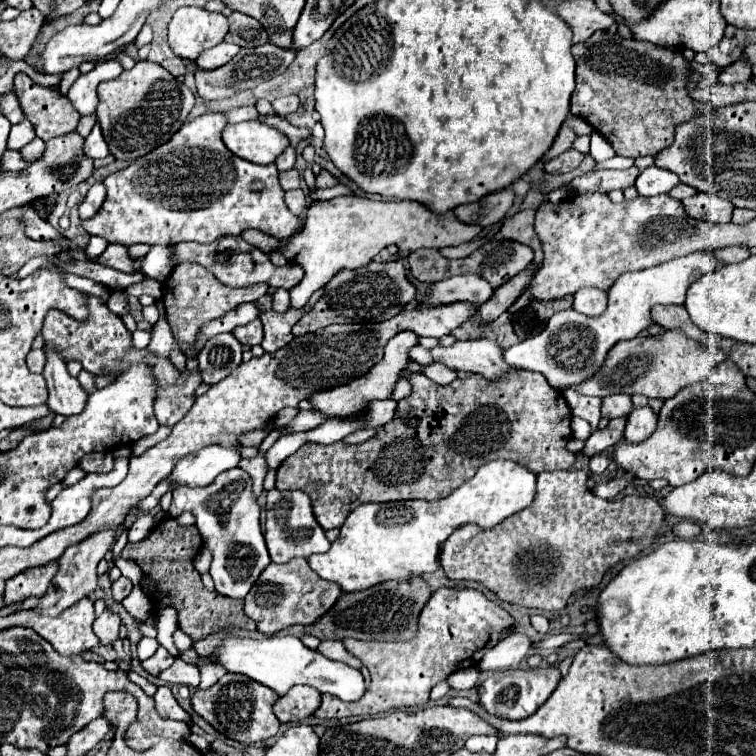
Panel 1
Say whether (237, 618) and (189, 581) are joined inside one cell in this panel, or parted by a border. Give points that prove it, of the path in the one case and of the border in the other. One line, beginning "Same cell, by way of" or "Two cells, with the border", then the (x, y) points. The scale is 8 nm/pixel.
Same cell, by way of (230, 620)

